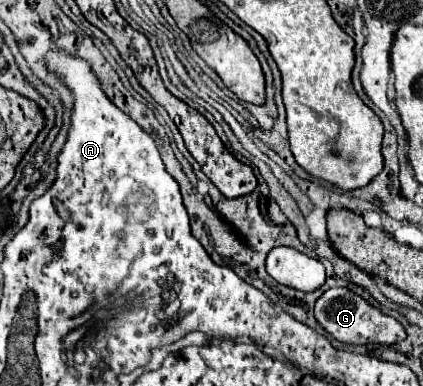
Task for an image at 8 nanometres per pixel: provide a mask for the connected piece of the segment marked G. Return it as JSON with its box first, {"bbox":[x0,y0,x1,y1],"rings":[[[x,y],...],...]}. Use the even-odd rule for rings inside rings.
{"bbox":[314,287,406,345],"rings":[[[344,287],[328,289],[316,301],[314,317],[324,327],[324,331],[330,333],[334,339],[338,339],[342,343],[352,343],[352,345],[370,345],[370,343],[372,345],[392,345],[392,343],[402,341],[406,335],[404,327],[396,319],[380,313],[376,307],[368,305],[360,295],[356,295]]]}

